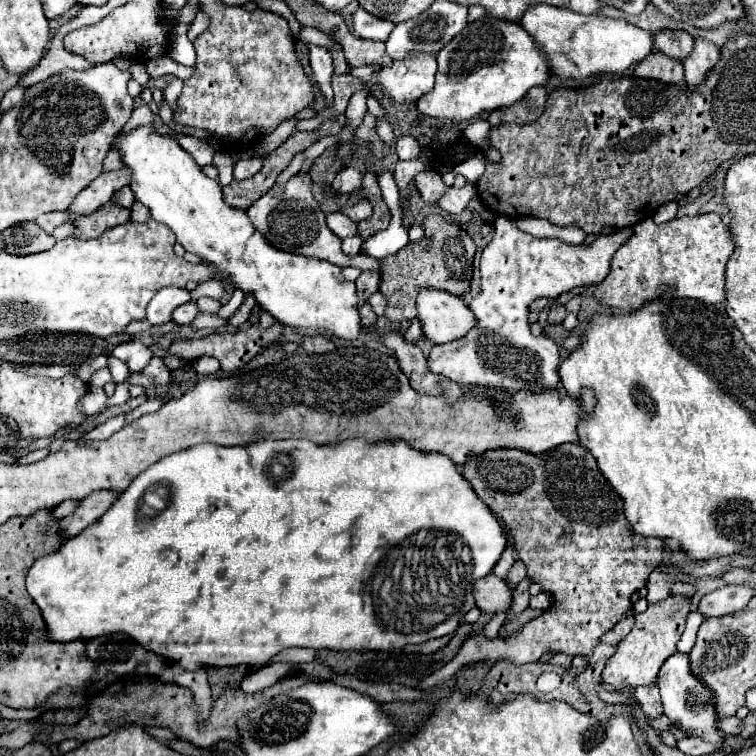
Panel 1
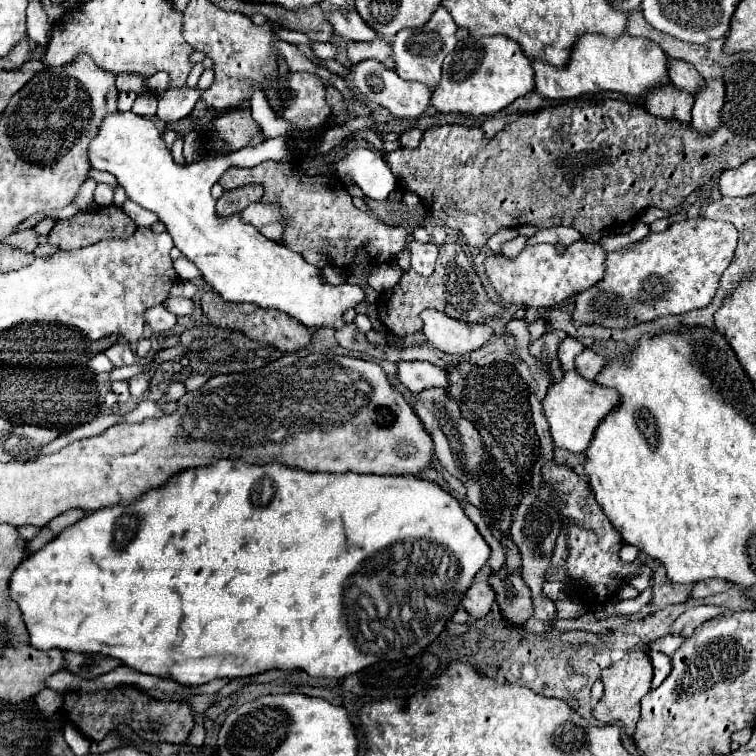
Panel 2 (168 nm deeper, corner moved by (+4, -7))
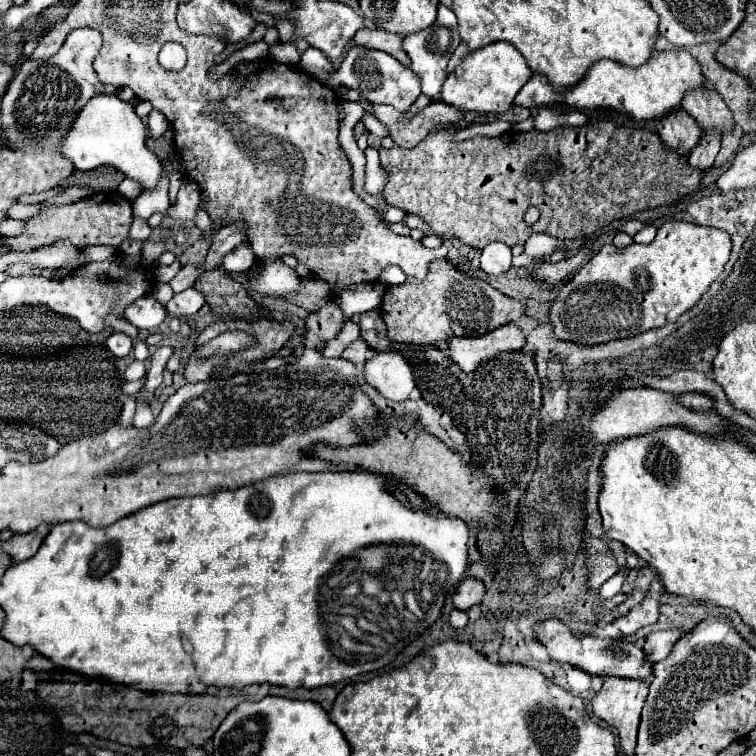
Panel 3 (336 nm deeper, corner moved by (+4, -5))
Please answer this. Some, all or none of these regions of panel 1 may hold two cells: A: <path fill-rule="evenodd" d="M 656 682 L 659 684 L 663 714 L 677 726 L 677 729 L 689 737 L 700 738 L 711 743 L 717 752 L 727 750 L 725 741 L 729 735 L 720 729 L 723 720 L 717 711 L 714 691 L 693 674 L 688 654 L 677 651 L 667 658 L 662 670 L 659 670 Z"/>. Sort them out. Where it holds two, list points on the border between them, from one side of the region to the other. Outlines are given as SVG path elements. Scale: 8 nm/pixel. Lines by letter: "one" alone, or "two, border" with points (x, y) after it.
A: one

